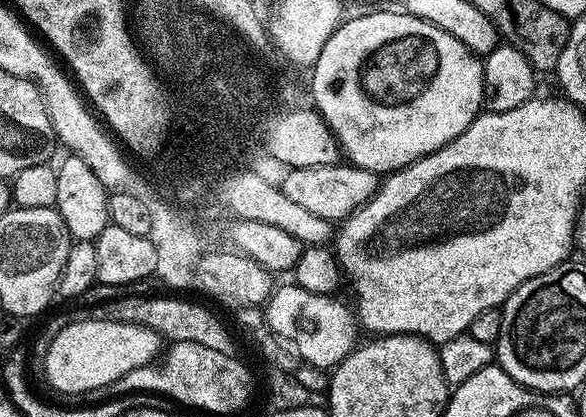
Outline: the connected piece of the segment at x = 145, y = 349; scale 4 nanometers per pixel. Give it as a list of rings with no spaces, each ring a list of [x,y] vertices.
[[[82,320],[74,324],[66,324],[58,336],[43,351],[44,374],[48,382],[60,394],[76,394],[83,396],[87,390],[109,386],[114,380],[126,376],[126,372],[134,372],[134,368],[142,368],[147,362],[155,362],[162,350],[162,339],[148,326],[126,324],[114,320]]]

